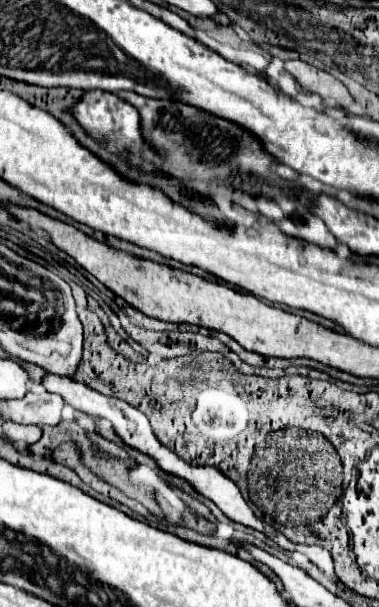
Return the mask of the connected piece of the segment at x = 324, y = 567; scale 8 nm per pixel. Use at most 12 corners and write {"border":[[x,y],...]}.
{"border":[[281,537],[281,549],[301,551],[329,579],[337,581],[331,555],[317,545],[293,545]]}

